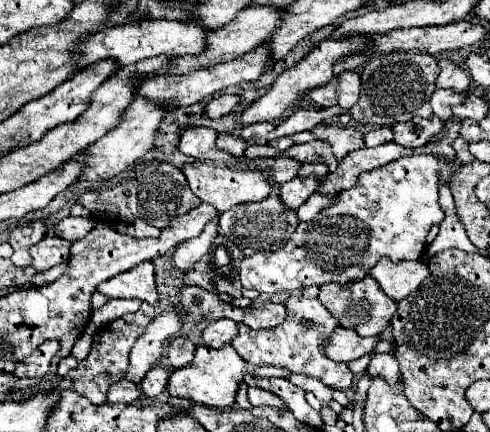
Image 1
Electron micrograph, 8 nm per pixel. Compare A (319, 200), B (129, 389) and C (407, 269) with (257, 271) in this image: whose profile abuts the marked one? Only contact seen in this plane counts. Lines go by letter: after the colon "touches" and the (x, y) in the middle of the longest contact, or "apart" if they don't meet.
A: touches (321, 211)
B: apart
C: touches (392, 259)

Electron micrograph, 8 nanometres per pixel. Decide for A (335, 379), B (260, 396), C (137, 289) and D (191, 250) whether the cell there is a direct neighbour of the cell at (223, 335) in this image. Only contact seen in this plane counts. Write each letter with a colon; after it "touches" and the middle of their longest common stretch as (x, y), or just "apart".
A: touches (236, 332)
B: apart
C: apart
D: apart

